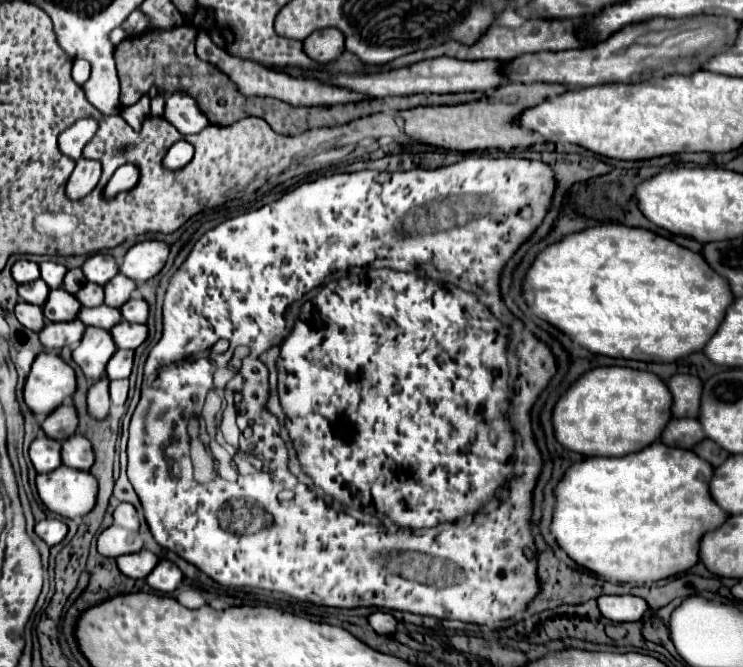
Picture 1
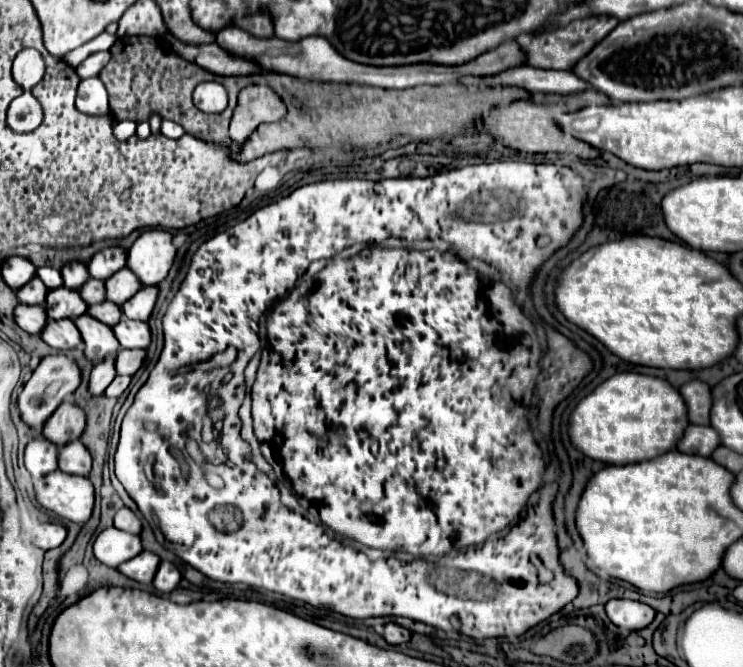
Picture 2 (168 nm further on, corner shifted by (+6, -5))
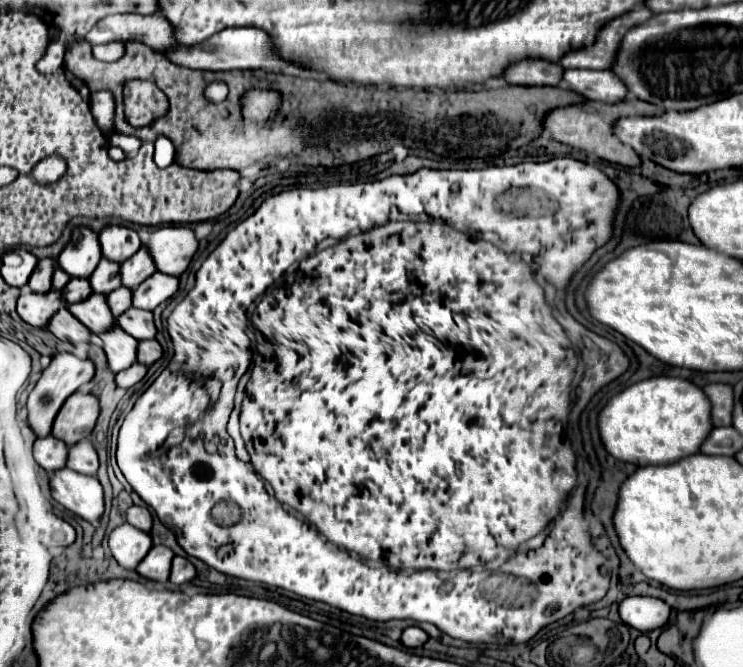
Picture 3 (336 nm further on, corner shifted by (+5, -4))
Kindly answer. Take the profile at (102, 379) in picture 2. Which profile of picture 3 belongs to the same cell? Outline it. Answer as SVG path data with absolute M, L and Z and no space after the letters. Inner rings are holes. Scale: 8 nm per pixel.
M113 324L113 328L101 332L99 338L103 340L103 350L113 372L121 372L123 368L129 368L137 360L139 342L133 336L127 336L127 332L119 324Z

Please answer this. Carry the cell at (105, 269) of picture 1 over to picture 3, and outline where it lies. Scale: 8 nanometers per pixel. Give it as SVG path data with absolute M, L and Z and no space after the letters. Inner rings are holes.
M111 224L105 226L99 232L99 242L101 242L101 250L103 256L115 262L123 262L127 258L131 258L139 248L141 248L141 240L139 234L133 228L127 226L119 226L119 224Z

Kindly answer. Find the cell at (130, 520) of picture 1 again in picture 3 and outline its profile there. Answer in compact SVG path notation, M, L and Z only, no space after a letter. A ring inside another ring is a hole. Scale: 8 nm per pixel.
M131 506L127 510L127 522L143 532L149 532L153 526L153 518L151 518L151 512L147 506Z

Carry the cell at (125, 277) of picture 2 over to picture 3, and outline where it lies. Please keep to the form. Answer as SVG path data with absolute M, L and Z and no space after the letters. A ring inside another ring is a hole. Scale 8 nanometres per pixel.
M141 246L129 260L121 264L121 278L123 286L127 288L137 288L143 280L147 280L155 272L155 262L151 260L151 254L147 252L145 246Z

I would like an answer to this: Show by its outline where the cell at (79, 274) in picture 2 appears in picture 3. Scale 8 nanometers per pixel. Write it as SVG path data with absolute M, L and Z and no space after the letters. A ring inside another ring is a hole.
M77 226L71 234L69 244L59 254L59 266L75 276L91 276L91 272L97 268L101 260L101 244L99 234L91 228Z

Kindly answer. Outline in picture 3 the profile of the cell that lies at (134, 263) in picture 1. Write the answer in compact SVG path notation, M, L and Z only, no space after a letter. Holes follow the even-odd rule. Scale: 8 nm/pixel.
M163 226L155 230L145 244L157 264L157 270L171 276L181 276L199 248L195 232L187 226Z

